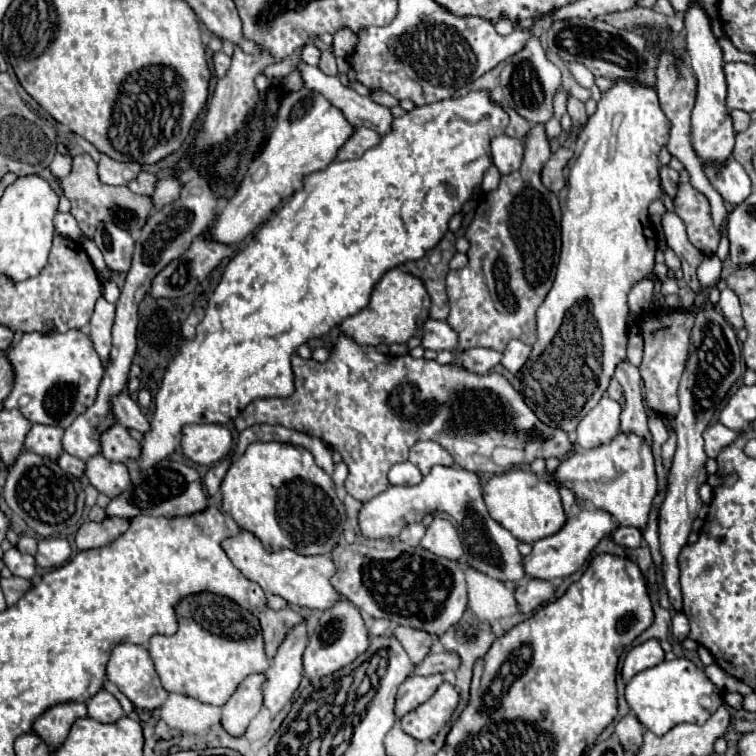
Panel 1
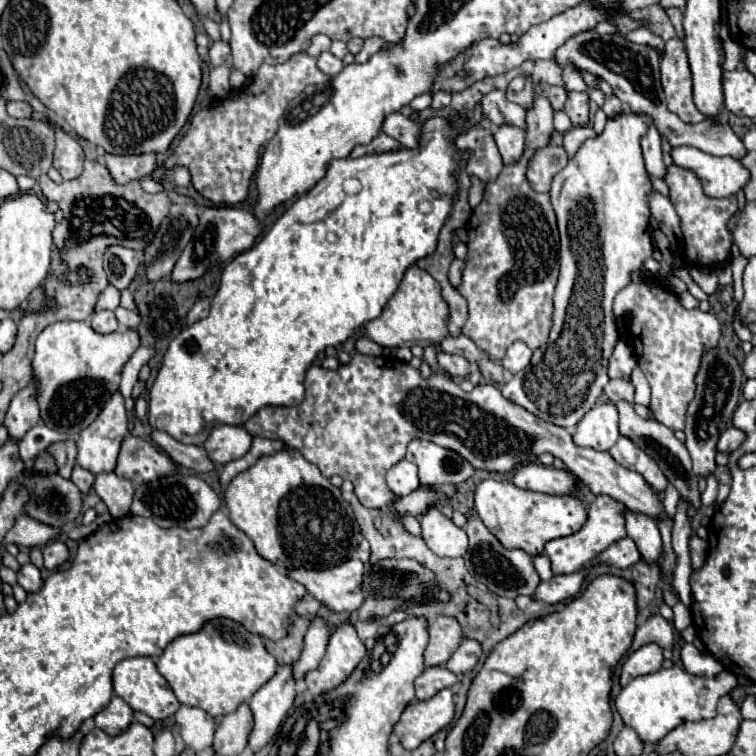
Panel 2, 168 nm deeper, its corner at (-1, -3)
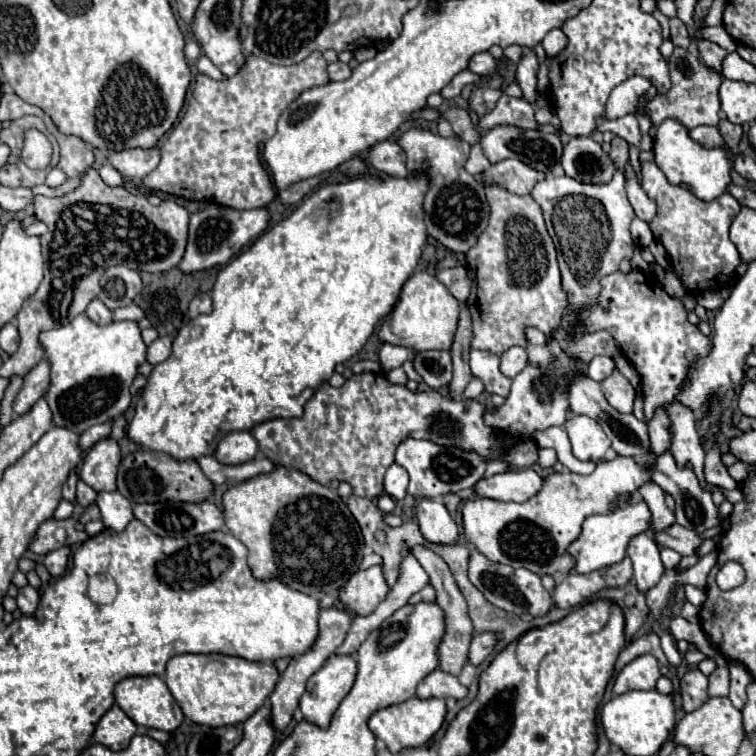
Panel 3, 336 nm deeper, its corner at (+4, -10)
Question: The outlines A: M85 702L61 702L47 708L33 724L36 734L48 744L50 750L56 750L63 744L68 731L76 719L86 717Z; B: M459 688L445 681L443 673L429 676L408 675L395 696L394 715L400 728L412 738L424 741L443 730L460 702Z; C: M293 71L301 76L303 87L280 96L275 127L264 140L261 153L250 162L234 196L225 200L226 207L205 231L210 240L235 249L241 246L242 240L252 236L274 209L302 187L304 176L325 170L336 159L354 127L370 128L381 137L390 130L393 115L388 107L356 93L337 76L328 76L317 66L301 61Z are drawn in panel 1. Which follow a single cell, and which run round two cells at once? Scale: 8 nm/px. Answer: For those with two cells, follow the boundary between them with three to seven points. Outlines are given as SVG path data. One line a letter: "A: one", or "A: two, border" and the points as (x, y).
A: one
B: two, border (444, 680), (427, 699), (408, 711), (399, 721)
C: two, border (303, 87), (321, 93), (353, 127)

